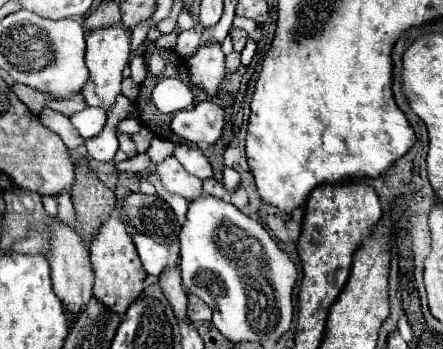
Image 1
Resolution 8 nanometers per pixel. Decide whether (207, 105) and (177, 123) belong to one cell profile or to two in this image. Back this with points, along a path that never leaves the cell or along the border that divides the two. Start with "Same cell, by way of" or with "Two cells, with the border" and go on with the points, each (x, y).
Same cell, by way of (196, 118), (177, 121)

